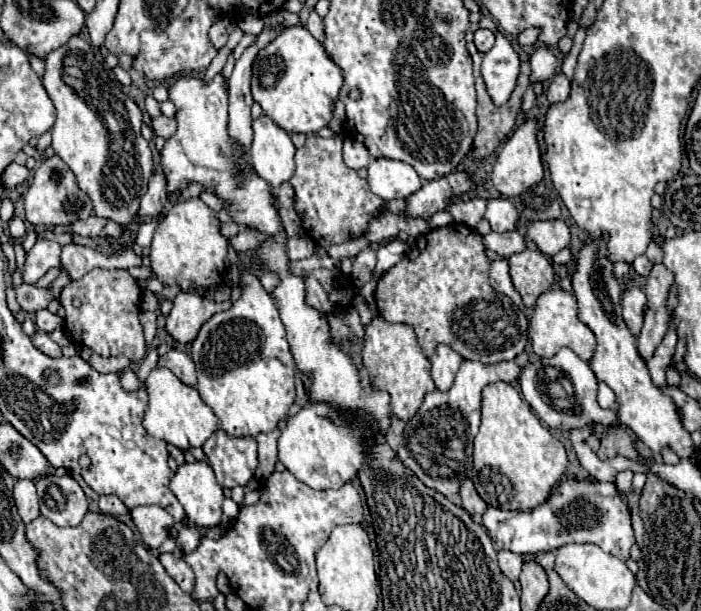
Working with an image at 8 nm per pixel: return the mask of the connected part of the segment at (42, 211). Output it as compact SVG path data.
M57 155L41 159L35 167L33 181L25 193L25 219L33 225L65 225L79 219L87 219L93 215L93 203L89 197L81 191L77 185L77 179L73 177L73 171L61 161Z

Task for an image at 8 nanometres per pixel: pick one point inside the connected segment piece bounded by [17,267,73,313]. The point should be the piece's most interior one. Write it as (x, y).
(31, 300)

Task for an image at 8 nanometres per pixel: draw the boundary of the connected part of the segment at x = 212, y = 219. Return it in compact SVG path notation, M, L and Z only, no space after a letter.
M199 197L191 201L179 199L159 223L151 243L151 267L163 285L179 285L181 291L189 291L195 283L201 291L223 285L225 281L225 255L227 239L219 233L219 219Z

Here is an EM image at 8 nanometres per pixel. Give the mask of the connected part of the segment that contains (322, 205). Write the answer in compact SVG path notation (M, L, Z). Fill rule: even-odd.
M309 135L305 145L295 153L297 169L289 179L295 191L293 205L303 221L303 229L323 249L361 237L369 221L373 221L385 205L385 201L369 189L367 179L361 179L357 171L343 163L341 147L343 141L339 137L323 139L319 135Z

